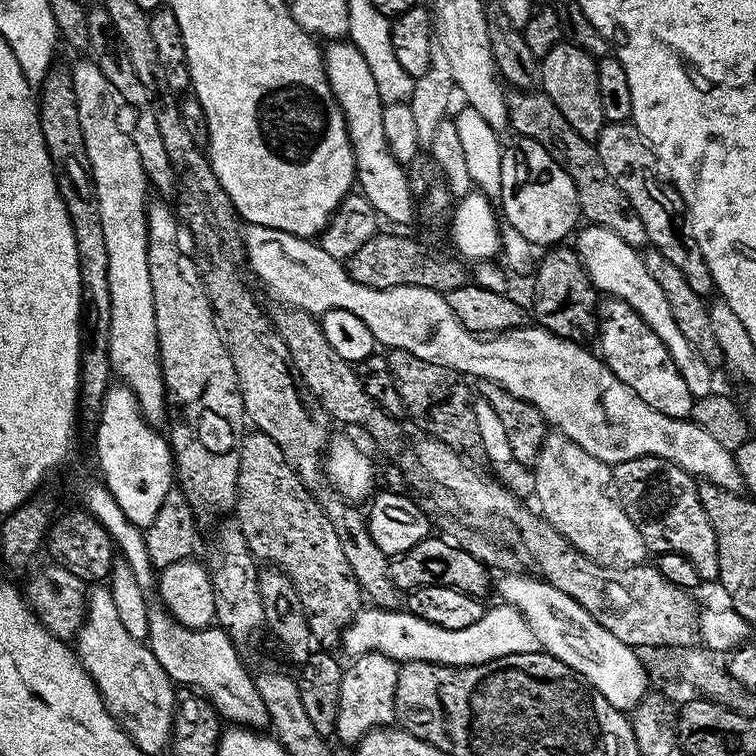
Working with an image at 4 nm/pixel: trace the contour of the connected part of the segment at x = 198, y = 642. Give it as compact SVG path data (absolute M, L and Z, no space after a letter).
M163 606L149 607L148 612L152 653L173 683L196 687L193 689L199 690L209 699L225 721L233 720L240 724L236 726L243 726L248 730L264 730L269 727L266 706L256 689L253 673L244 669L243 662L236 657L237 649L223 628L211 626L188 629Z

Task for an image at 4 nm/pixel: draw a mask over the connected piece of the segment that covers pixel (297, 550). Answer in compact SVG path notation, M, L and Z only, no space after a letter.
M249 431L240 447L234 519L242 530L242 538L246 538L248 548L257 561L275 566L292 580L308 616L313 637L317 641L339 641L341 632L362 609L360 584L350 570L350 562L346 560L342 542L338 540L338 533L334 530L334 522L330 522L330 518L312 497L300 475L288 465L286 454L282 454L282 446L278 446L278 442L274 442L274 438L270 438L265 432Z

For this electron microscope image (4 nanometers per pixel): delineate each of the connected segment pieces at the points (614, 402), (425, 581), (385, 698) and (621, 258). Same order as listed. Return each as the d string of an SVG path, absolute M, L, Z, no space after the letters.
M248 224L244 232L244 252L248 255L248 264L252 272L264 283L264 288L280 300L281 305L290 308L301 308L303 312L323 314L331 310L350 310L350 314L358 314L366 326L370 326L370 334L374 334L377 345L391 350L401 348L410 351L415 357L425 359L428 363L448 367L452 371L476 380L492 380L504 387L512 395L532 403L538 408L544 419L555 431L577 443L587 454L602 462L615 466L622 462L630 462L643 456L657 456L674 462L682 470L686 470L694 478L709 480L731 492L740 492L742 481L739 468L733 453L712 438L691 419L680 419L660 414L658 410L648 406L630 388L624 385L608 368L599 355L591 356L583 343L575 340L563 340L550 334L539 326L521 326L509 328L495 334L480 335L471 332L450 310L447 295L435 292L422 286L394 286L393 288L371 288L362 286L362 282L354 282L350 278L347 267L339 259L326 254L319 242L312 238L295 236L286 230L274 230L270 226Z
M429 536L398 556L391 563L391 578L396 588L409 592L420 587L442 585L477 598L485 597L484 594L491 589L492 578L489 578L484 562L474 558L469 552L462 551L453 543L447 543L436 536Z
M369 652L359 656L344 668L336 732L348 743L348 746L357 743L356 728L379 730L391 725L393 723L391 720L397 719L396 687L399 673L400 664L380 652Z
M589 223L584 227L588 228L582 229L583 227L581 227L575 233L574 247L580 256L582 266L592 279L592 285L601 293L628 303L638 312L650 326L650 330L665 344L678 373L686 380L690 394L696 398L712 394L714 392L713 369L708 368L706 362L695 352L694 346L690 346L690 342L686 338L682 338L682 330L678 330L678 322L674 322L670 302L666 302L666 294L662 294L662 286L658 286L658 282L654 282L654 274L650 274L650 270L644 264L644 256L637 249L628 245L614 230L594 223Z

